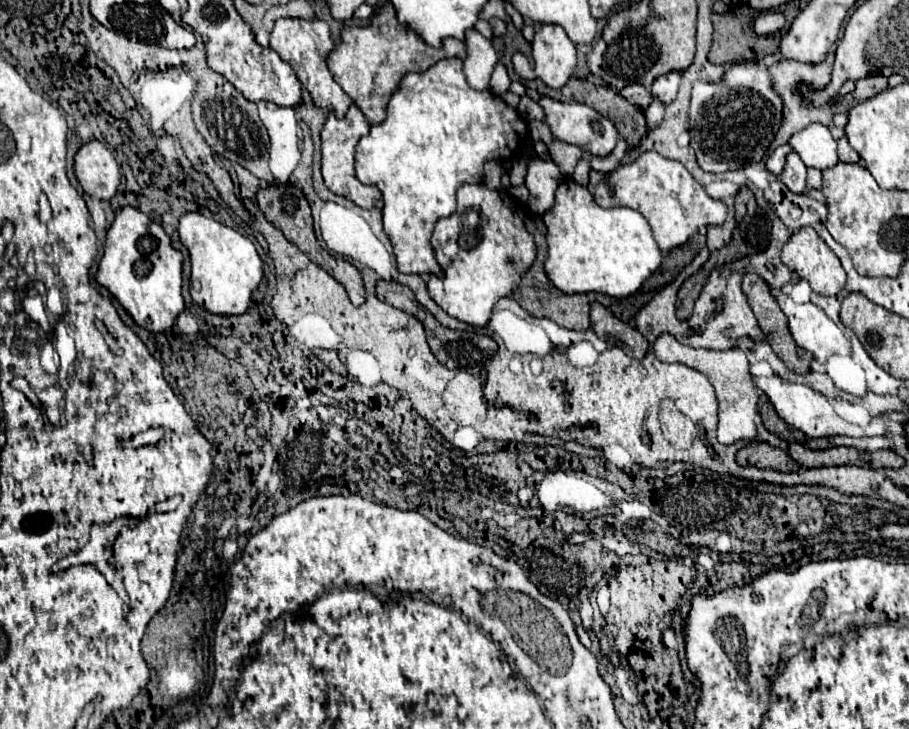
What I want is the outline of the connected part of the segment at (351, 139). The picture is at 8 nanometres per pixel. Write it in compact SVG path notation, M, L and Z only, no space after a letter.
M351 105L347 115L343 119L337 119L333 113L327 115L325 127L321 131L321 174L325 185L347 199L351 199L355 205L363 209L371 209L375 201L381 199L381 193L373 185L363 185L357 181L355 171L353 171L353 157L355 157L355 147L363 135L369 133L369 123L361 109L357 105Z

